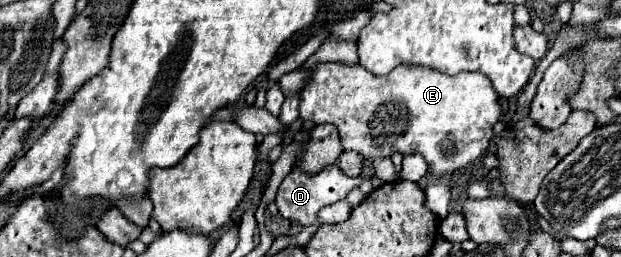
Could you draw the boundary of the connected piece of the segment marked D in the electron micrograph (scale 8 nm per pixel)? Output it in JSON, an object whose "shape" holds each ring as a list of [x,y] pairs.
{"shape":[[[335,164],[333,166],[327,166],[323,168],[319,174],[315,176],[307,176],[303,174],[299,168],[293,168],[287,178],[283,180],[283,184],[279,186],[277,190],[277,208],[281,212],[281,216],[287,216],[289,220],[295,220],[299,222],[301,226],[311,226],[317,222],[317,214],[323,206],[327,204],[333,204],[335,200],[343,200],[347,196],[347,192],[355,186],[361,186],[363,184],[363,176],[357,176],[357,178],[349,178],[345,176]]]}

